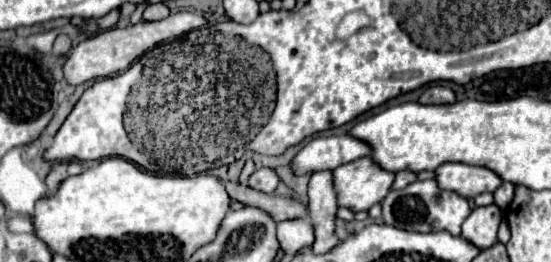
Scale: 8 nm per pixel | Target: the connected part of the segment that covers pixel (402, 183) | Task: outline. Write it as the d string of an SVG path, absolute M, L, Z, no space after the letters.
M400 171L400 173L396 173L396 181L394 181L394 189L404 189L406 185L410 185L410 183L414 183L416 181L416 173L412 173L412 171Z

